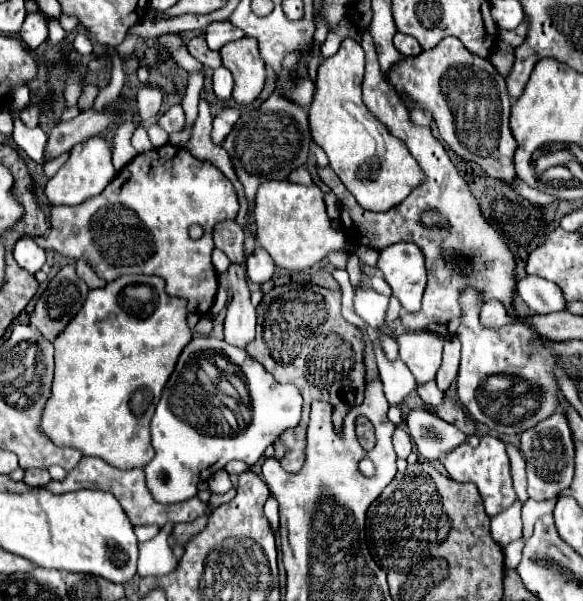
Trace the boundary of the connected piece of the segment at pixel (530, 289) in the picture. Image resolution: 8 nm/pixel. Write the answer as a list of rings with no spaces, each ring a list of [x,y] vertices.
[[[525,275],[517,283],[517,291],[524,302],[522,318],[533,315],[549,315],[557,311],[565,311],[567,301],[559,285],[537,277],[537,275]]]

